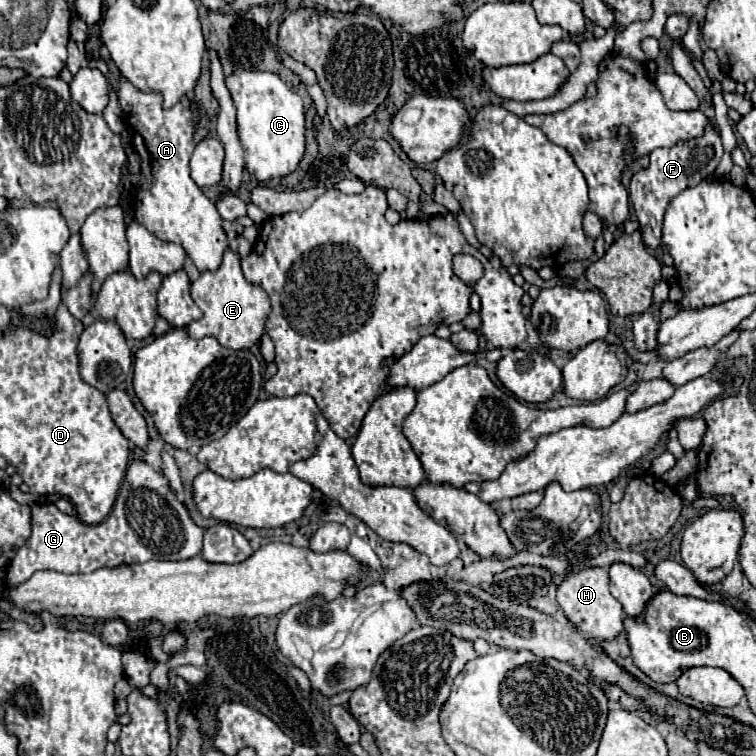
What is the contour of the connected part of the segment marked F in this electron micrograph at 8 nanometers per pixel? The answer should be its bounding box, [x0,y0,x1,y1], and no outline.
[630,124,722,248]

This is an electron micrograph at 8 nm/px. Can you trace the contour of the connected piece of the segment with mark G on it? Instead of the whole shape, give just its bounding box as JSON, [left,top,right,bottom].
[6,460,204,586]

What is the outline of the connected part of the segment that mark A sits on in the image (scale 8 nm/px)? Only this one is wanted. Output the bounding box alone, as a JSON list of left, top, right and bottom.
[118,78,252,272]

